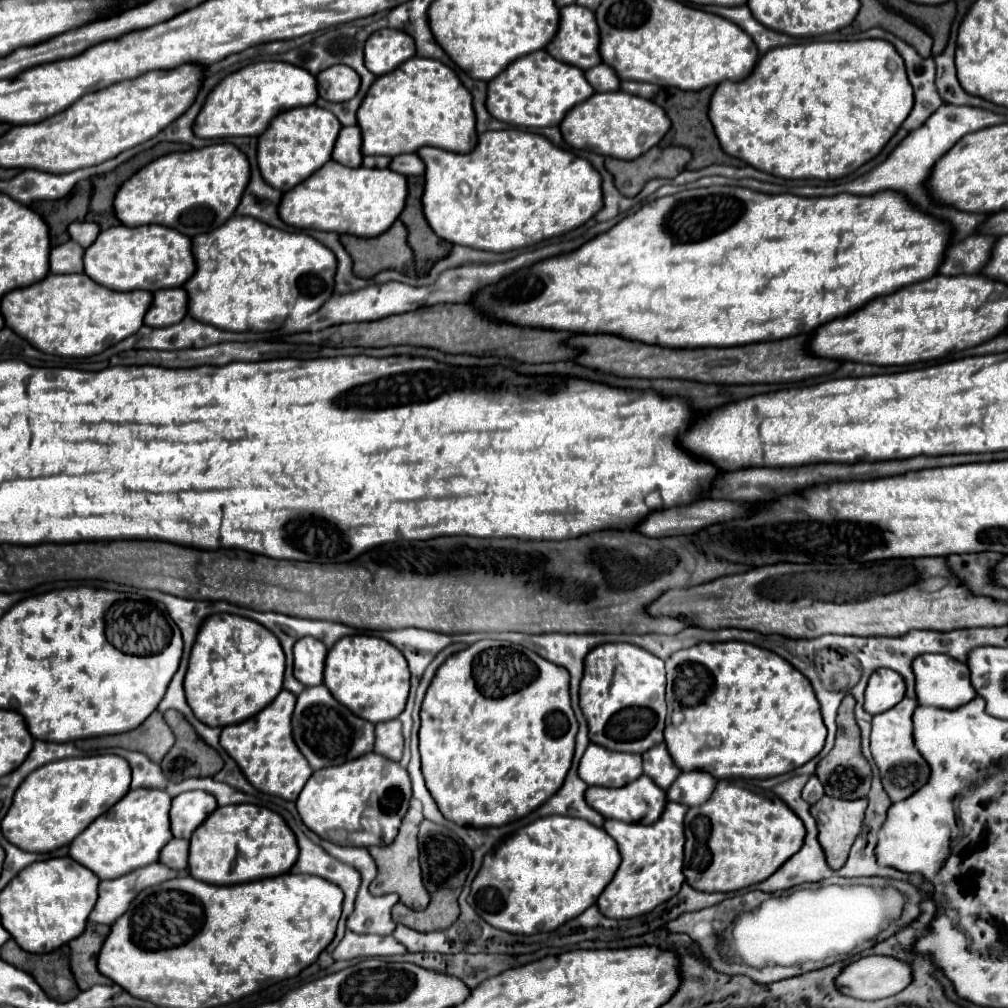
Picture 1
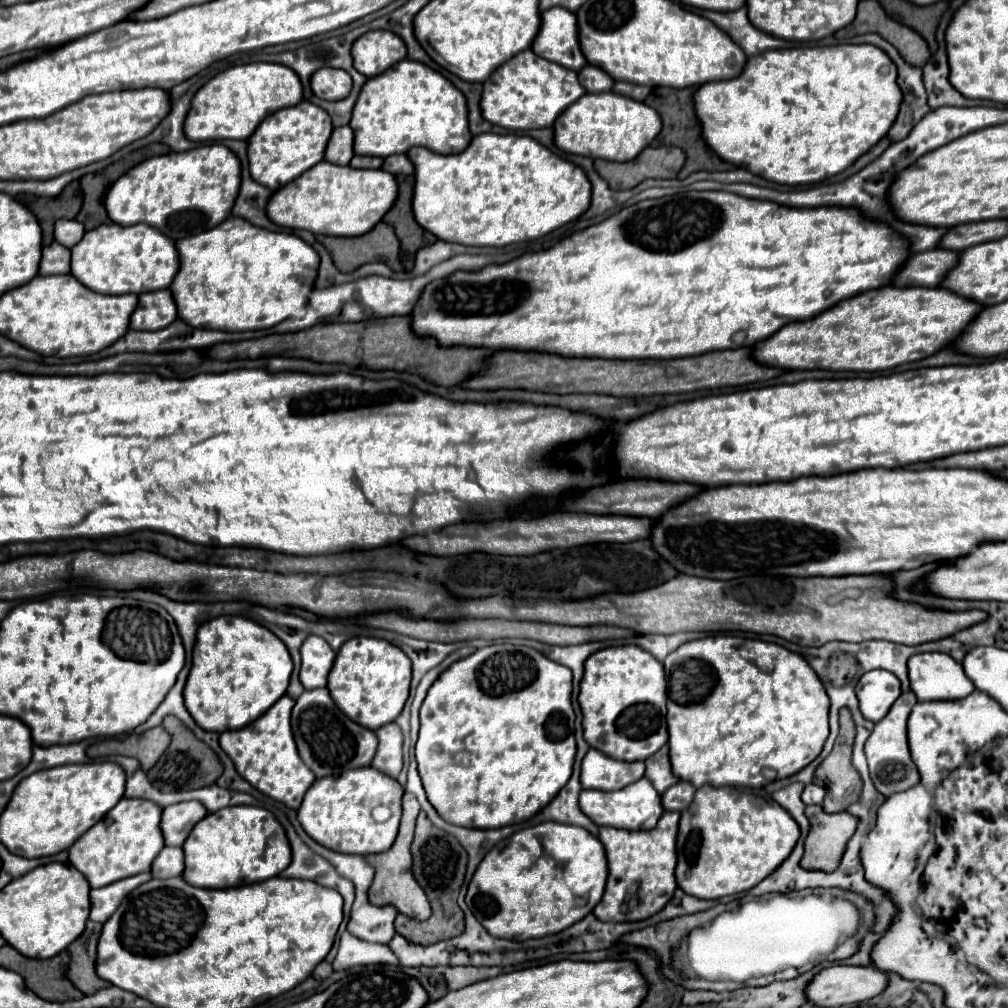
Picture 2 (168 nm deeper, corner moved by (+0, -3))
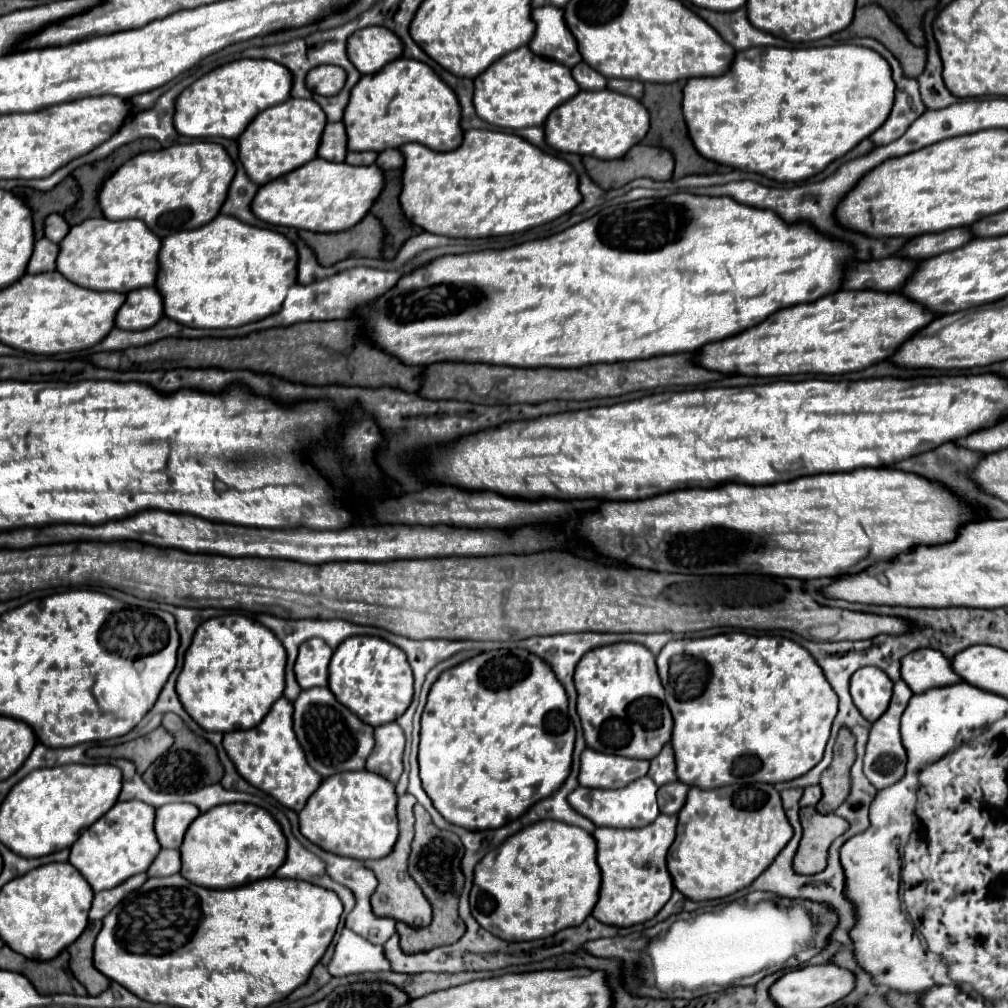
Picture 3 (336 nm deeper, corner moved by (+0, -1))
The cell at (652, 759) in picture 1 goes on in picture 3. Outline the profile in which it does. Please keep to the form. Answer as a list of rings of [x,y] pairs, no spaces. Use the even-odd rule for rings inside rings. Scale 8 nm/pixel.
[[[666,744],[662,752],[650,760],[650,770],[648,776],[656,782],[656,786],[664,786],[668,782],[678,780],[676,778],[676,764],[674,764],[674,752],[672,744]]]

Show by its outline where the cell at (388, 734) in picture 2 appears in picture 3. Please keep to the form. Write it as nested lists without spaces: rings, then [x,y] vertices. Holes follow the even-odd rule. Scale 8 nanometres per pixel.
[[[390,722],[374,728],[374,738],[376,738],[376,746],[366,760],[366,768],[396,784],[404,770],[402,766],[404,732],[396,722]]]

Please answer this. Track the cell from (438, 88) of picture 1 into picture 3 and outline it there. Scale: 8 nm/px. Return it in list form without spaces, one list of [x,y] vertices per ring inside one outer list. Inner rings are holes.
[[[398,58],[376,74],[362,76],[352,88],[350,102],[342,118],[348,134],[349,151],[382,152],[400,148],[406,142],[420,142],[436,152],[456,150],[462,142],[460,104],[448,84],[418,60]]]

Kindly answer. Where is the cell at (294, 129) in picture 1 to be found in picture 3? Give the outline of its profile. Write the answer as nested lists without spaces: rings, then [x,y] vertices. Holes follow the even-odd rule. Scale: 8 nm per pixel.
[[[288,98],[286,102],[270,106],[268,110],[256,114],[256,118],[238,138],[238,158],[248,178],[258,186],[262,186],[316,158],[324,126],[326,126],[326,114],[314,100]]]

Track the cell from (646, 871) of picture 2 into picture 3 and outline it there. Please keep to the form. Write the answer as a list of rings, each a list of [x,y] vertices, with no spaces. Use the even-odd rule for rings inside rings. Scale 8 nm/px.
[[[660,814],[652,824],[636,830],[596,828],[594,838],[598,844],[598,866],[602,870],[600,900],[592,916],[610,926],[634,926],[658,914],[658,910],[672,896],[672,878],[666,866],[666,854],[676,834],[676,816]]]

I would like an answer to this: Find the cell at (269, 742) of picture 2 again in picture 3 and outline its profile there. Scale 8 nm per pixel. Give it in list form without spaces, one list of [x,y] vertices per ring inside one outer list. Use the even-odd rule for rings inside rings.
[[[280,698],[258,726],[250,728],[250,730],[236,730],[236,732],[224,734],[224,750],[230,756],[230,760],[234,762],[238,774],[246,782],[250,782],[258,790],[270,794],[282,806],[286,806],[294,812],[300,812],[306,806],[308,798],[316,792],[316,788],[322,782],[320,774],[316,774],[308,766],[308,762],[304,758],[304,750],[294,736],[292,702],[286,698]]]

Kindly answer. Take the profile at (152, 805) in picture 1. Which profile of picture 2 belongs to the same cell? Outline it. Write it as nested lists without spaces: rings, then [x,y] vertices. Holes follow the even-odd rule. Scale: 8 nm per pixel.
[[[122,798],[98,824],[94,824],[70,848],[70,862],[86,876],[90,888],[112,884],[132,874],[150,872],[152,860],[164,848],[160,830],[162,808],[144,798]]]

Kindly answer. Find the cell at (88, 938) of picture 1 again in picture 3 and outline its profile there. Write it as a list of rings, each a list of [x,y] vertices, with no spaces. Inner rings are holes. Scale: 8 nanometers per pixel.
[[[90,920],[86,930],[80,934],[80,938],[68,948],[68,952],[70,952],[70,970],[86,986],[90,996],[102,994],[110,986],[110,980],[104,974],[100,974],[92,964],[94,940],[100,932],[100,926],[102,926],[102,922]]]

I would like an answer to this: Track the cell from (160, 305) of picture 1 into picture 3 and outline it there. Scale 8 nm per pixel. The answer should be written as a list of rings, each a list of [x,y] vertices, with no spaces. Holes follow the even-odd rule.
[[[138,288],[126,294],[126,302],[116,312],[114,326],[120,330],[146,330],[164,314],[162,298],[156,288]]]

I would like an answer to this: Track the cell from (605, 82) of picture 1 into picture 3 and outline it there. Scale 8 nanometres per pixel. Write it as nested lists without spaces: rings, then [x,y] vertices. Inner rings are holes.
[[[580,62],[572,68],[572,76],[578,82],[580,90],[604,90],[606,88],[606,78],[592,70],[586,62]]]

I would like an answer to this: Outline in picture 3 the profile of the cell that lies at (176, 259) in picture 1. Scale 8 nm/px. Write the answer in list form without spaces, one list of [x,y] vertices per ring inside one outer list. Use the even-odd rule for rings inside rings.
[[[90,218],[72,226],[70,234],[66,234],[64,242],[58,246],[60,254],[56,260],[56,270],[76,286],[126,294],[136,288],[154,286],[156,282],[160,238],[140,220],[112,222],[106,218]]]

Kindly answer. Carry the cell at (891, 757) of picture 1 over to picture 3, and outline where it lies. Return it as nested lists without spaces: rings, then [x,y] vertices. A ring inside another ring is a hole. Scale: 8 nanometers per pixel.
[[[902,680],[896,682],[888,710],[870,728],[870,740],[866,744],[866,756],[864,756],[864,774],[876,790],[896,784],[906,772],[906,750],[900,742],[900,716],[906,710],[910,696],[912,696],[912,690],[908,688],[908,684]]]

